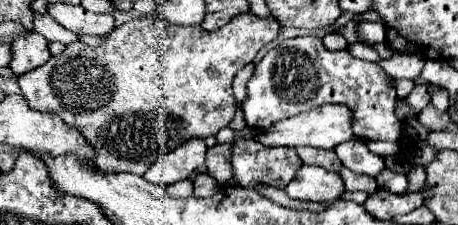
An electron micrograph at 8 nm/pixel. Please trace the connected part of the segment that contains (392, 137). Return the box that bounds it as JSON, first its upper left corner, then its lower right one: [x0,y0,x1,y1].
[242,36,412,148]

